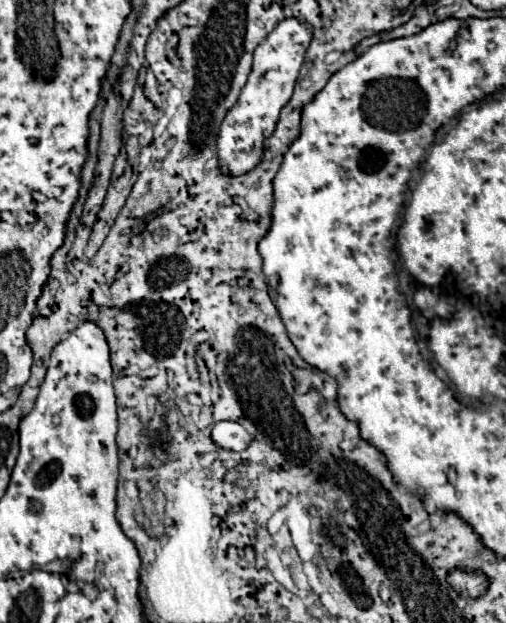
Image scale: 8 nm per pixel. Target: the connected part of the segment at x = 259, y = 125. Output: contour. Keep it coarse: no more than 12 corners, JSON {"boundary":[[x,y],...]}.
{"boundary":[[279,21],[217,137],[225,173],[261,161],[293,95],[311,25]]}

